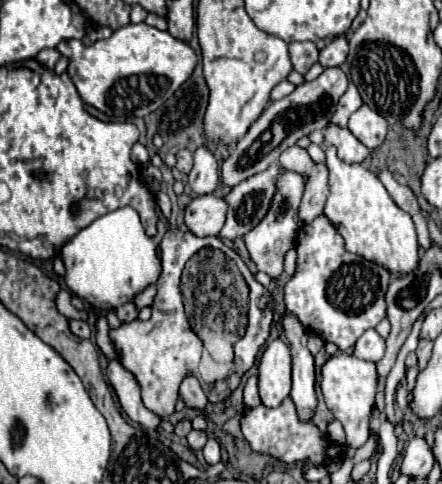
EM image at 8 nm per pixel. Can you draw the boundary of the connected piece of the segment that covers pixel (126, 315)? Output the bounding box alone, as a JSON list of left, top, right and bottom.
[115,302,139,322]

